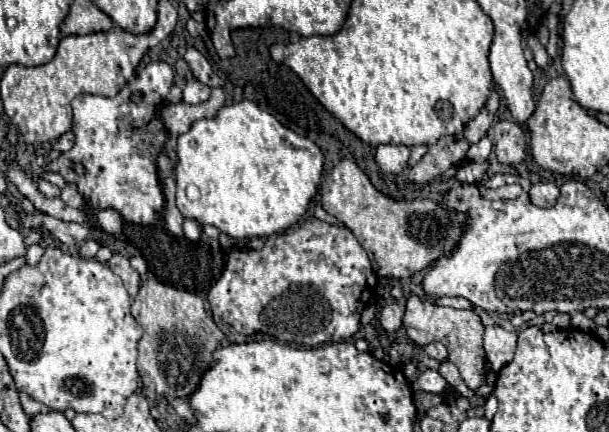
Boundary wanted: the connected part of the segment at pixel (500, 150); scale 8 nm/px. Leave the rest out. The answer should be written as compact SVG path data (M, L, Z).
M499 121L495 125L495 155L503 165L517 165L525 161L527 137L513 121Z

